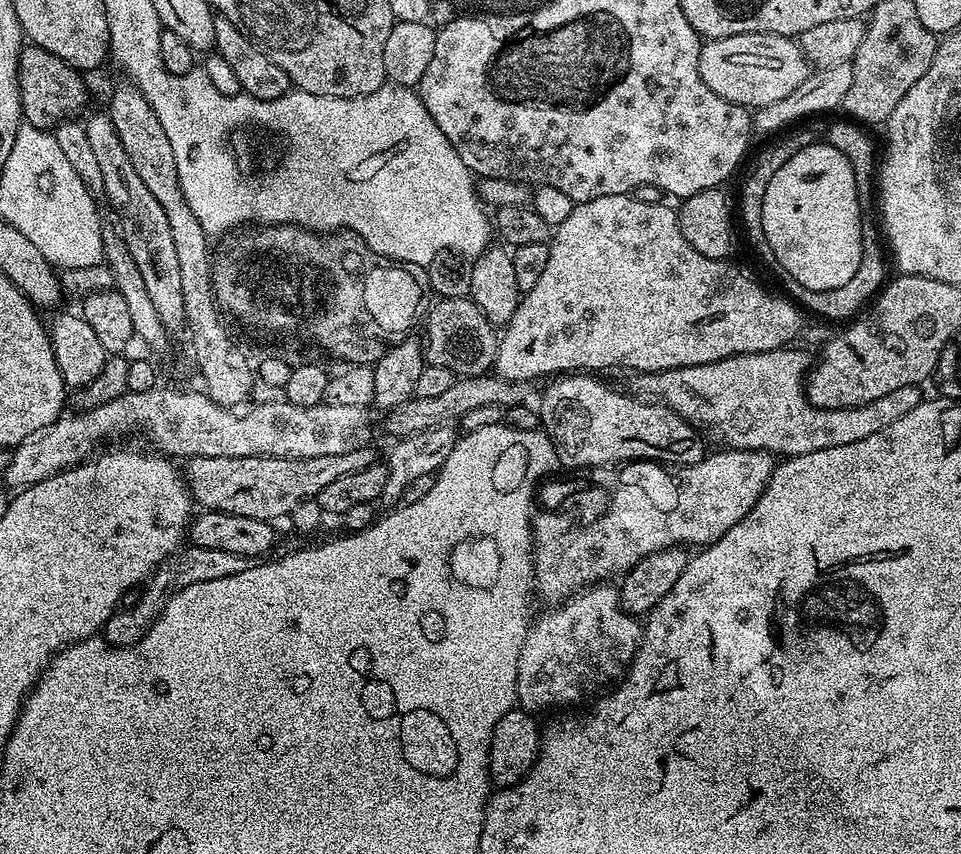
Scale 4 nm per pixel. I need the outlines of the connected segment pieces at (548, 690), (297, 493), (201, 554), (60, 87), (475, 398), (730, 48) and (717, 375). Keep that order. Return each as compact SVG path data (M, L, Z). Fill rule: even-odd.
M601 582L582 588L576 595L549 608L552 609L537 624L535 621L529 627L528 637L518 654L516 698L519 707L533 714L540 714L543 708L572 704L591 692L599 693L615 685L631 666L640 645L641 621L624 611L624 607L620 605L620 593L611 583Z
M369 446L343 454L304 459L278 459L273 456L247 456L246 458L206 458L194 456L187 461L186 483L192 499L201 509L209 512L242 514L268 523L291 515L304 500L316 495L337 478L357 473L377 463L375 447Z
M191 546L177 550L148 577L142 588L144 593L137 598L136 605L129 612L117 611L106 621L102 629L103 639L113 646L136 644L152 629L153 622L162 614L162 610L170 602L175 592L198 582L214 582L214 578L230 578L230 574L238 574L249 567L249 557L230 554L226 550L210 550Z
M28 46L23 49L20 62L21 106L23 119L36 128L55 129L69 118L76 118L88 100L88 88L79 71L45 48Z
M495 374L482 376L462 376L456 378L447 391L433 397L420 397L418 395L406 402L402 402L397 408L393 408L383 418L384 428L392 435L392 438L412 435L418 431L426 431L449 422L456 422L462 416L469 414L480 406L500 406L505 410L511 410L515 404L524 400L525 385L520 382L503 380Z
M743 32L701 43L698 70L702 82L706 82L718 98L755 110L778 102L778 98L786 98L786 94L794 94L809 76L810 65L793 37Z
M796 347L728 356L713 364L641 372L633 375L631 391L637 397L665 404L697 430L709 428L721 440L721 445L747 452L770 452L777 458L858 442L858 438L866 438L890 426L890 422L898 422L902 414L910 414L921 402L921 389L911 384L866 406L815 408L806 391L810 356L808 360L807 354Z

